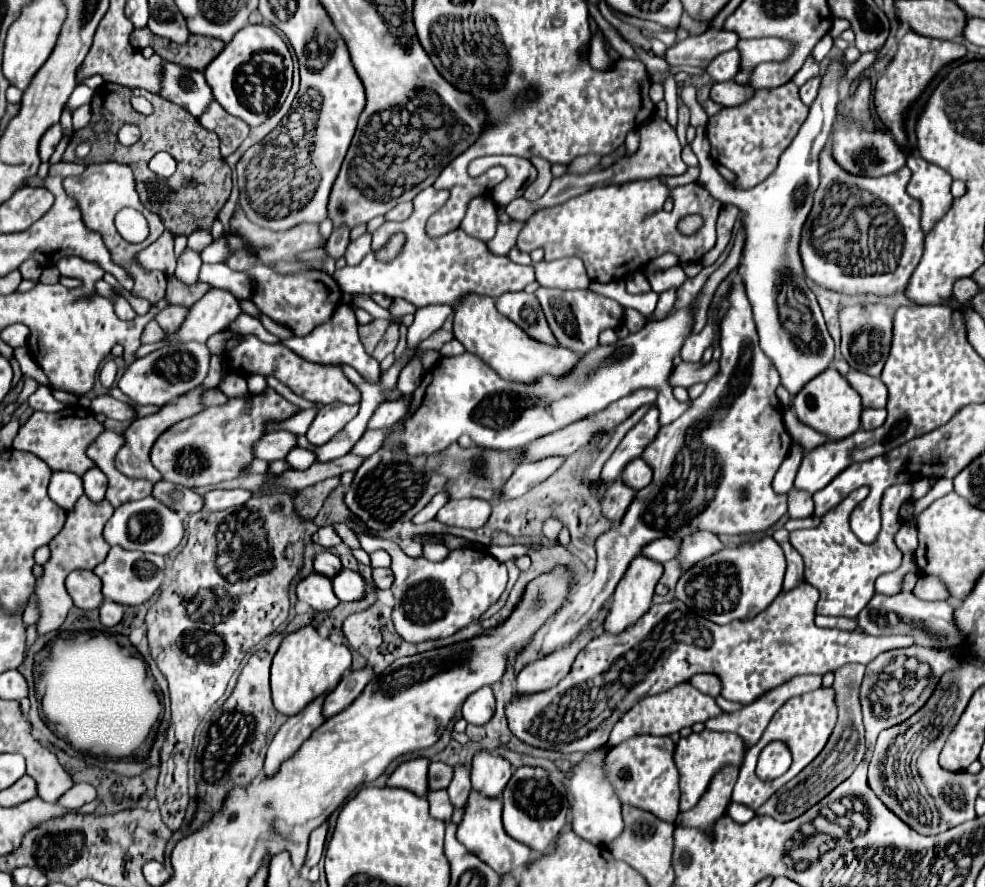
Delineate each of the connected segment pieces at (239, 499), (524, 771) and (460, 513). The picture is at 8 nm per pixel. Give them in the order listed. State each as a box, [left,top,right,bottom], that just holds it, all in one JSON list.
[[203,490,251,510],[503,766,569,852],[437,498,491,528]]

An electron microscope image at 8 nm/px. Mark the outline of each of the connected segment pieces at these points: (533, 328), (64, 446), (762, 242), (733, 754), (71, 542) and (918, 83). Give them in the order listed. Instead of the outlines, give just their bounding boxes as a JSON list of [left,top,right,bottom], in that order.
[[497,292,557,344],[13,404,105,476],[691,60,845,396],[673,728,747,812],[35,496,113,636],[875,30,965,144]]

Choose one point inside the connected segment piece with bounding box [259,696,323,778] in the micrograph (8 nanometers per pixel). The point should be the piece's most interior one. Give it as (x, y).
(297, 729)

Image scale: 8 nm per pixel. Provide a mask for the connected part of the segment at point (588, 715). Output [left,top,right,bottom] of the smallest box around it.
[507,582,913,754]

